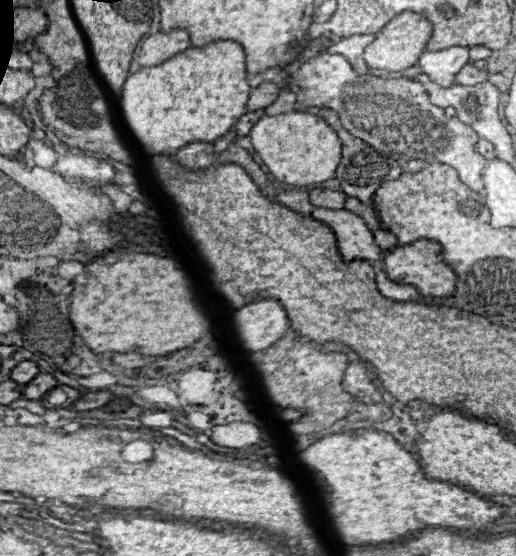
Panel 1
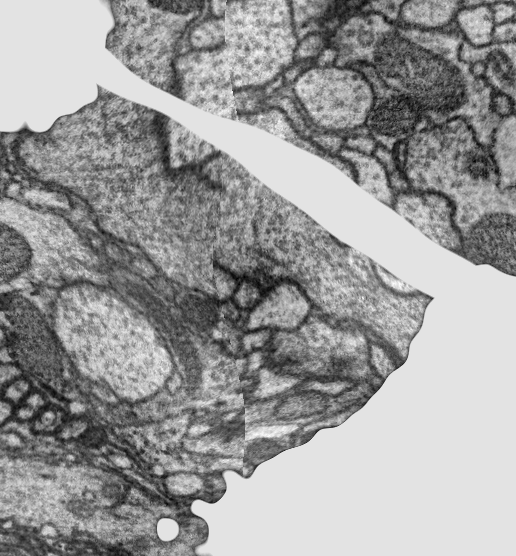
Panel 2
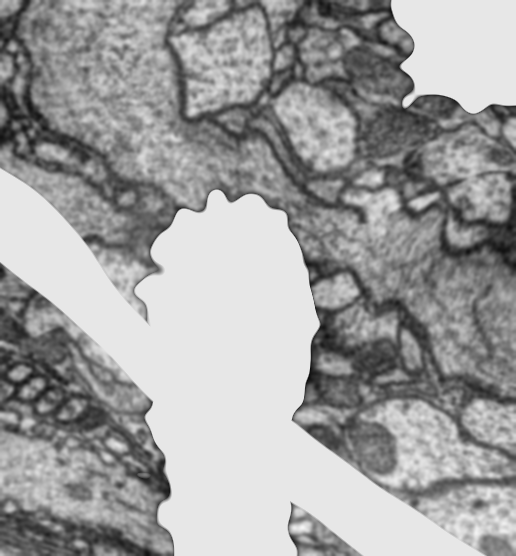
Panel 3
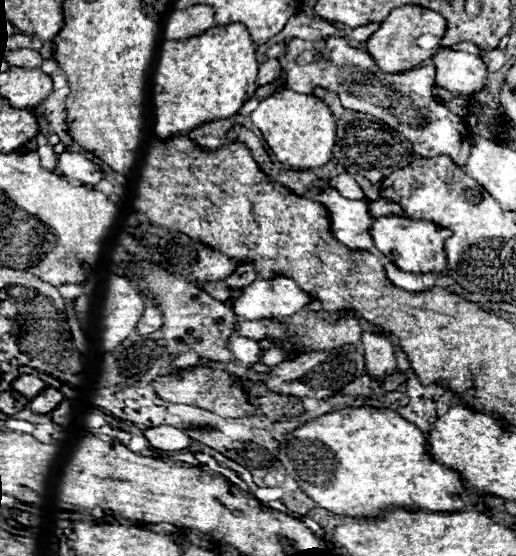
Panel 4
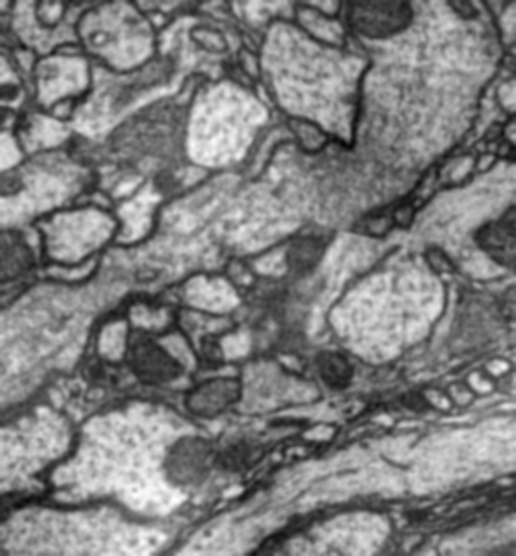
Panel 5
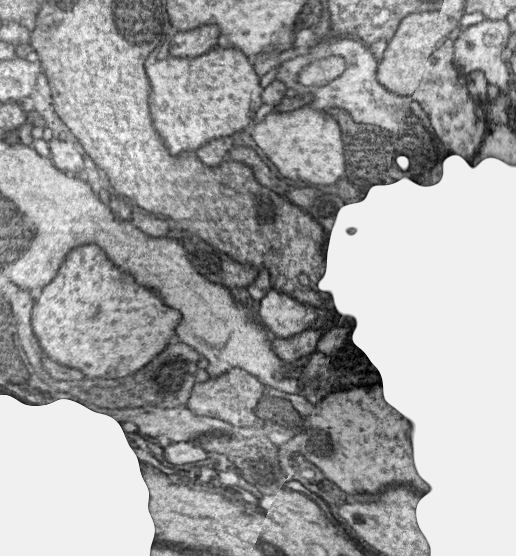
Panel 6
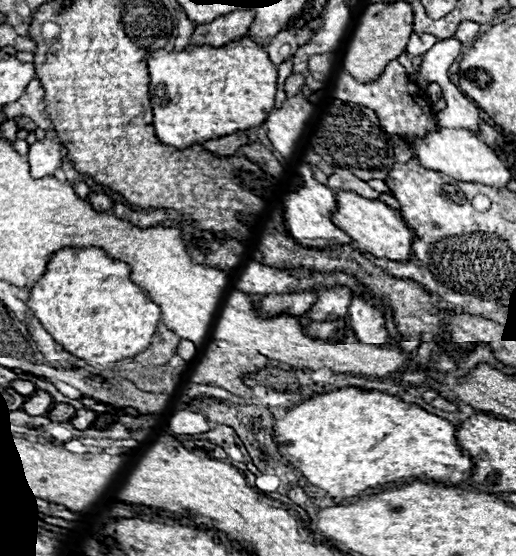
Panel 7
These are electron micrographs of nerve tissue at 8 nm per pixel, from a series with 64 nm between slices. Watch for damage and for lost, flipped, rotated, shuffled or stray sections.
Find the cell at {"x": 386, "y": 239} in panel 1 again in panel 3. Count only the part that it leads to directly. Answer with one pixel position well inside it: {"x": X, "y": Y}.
{"x": 412, "y": 189}

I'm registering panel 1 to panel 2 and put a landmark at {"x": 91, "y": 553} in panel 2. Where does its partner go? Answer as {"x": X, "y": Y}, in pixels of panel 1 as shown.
{"x": 110, "y": 518}

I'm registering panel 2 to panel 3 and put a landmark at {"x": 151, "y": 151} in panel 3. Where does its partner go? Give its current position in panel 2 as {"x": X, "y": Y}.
{"x": 135, "y": 208}

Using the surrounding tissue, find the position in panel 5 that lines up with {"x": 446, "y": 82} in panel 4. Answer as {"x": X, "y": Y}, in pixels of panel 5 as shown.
{"x": 77, "y": 84}

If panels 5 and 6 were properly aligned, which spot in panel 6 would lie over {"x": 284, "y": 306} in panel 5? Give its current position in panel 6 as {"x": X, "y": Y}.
{"x": 223, "y": 315}

